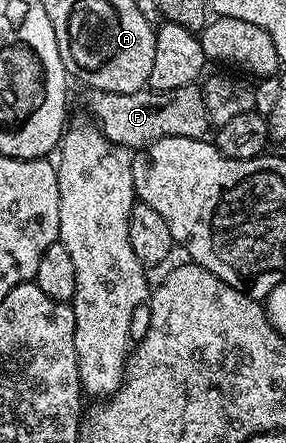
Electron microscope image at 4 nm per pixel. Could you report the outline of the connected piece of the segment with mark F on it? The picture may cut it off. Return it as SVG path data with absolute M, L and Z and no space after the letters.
M197 85L170 91L144 89L135 93L94 90L90 95L89 111L94 115L92 118L96 126L101 128L102 133L109 140L113 143L120 143L122 147L140 149L163 137L204 139L211 131L211 122L204 105L202 88Z

